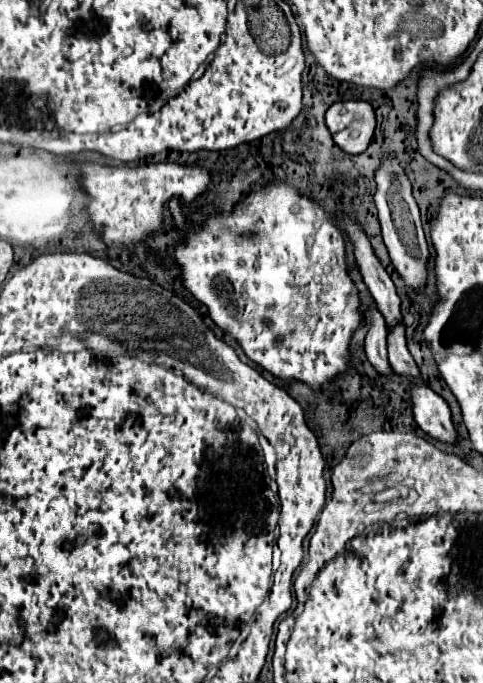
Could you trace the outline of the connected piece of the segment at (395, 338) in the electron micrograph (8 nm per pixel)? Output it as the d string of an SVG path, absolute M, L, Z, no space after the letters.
M397 323L389 329L387 333L387 355L389 355L389 363L391 369L399 375L407 375L407 377L419 377L419 367L413 361L413 357L407 351L405 345L405 325Z

